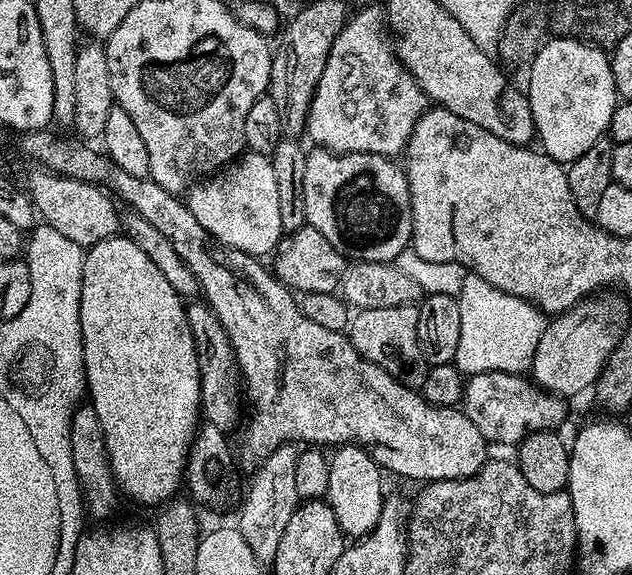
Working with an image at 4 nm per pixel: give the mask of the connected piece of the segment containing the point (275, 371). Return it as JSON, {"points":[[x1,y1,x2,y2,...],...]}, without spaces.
{"points":[[54,129,27,131,21,136,22,151,31,159,31,164,45,167,55,175,95,183,117,200,123,199,133,214,144,217,148,225,156,225,156,229,160,229,160,233,164,233,164,237,172,241,172,249,176,249,184,265,192,269,201,298,214,310,216,317,220,317,220,325,224,333,228,333,238,362,238,373,245,387,244,399,248,404,248,414,237,432,238,443,236,439,236,455,241,462,243,459,251,465,262,463,281,443,287,441,298,445,356,443,373,449,374,460,383,472,390,474,391,471,394,475,403,475,406,479,422,479,426,483,467,479,488,462,488,440,480,433,480,429,476,429,476,425,472,425,472,421,468,421,462,410,458,407,432,405,413,386,403,383,392,373,380,369,380,365,365,359,343,332,323,329,313,321,308,321,308,317,300,313,295,292,284,286,274,276,273,270,266,268,265,271,255,256,226,247,213,239,208,229,204,229,204,225,200,225,200,221,192,217,185,202,175,192,156,185,156,181,149,175,135,177,134,174,127,173,120,169,120,165,116,165,116,161,107,157,105,150,97,146,94,148,94,145,81,138,73,138,65,139,64,136,57,135]]}

